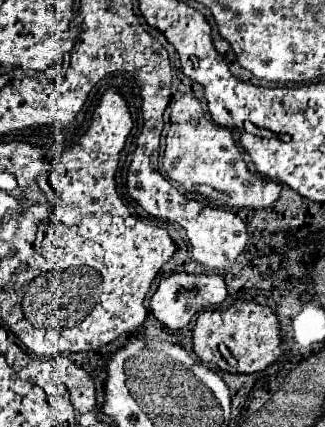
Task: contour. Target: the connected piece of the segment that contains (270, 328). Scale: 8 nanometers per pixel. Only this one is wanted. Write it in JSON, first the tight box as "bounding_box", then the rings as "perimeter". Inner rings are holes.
{"bounding_box":[193,300,281,374],"perimeter":[[[237,300],[227,310],[205,310],[199,314],[197,324],[193,328],[193,352],[203,362],[211,362],[221,370],[227,372],[241,372],[241,374],[253,374],[259,370],[265,370],[271,362],[275,362],[281,356],[279,348],[281,336],[279,336],[279,322],[277,316],[269,306],[261,306],[257,302],[245,302]],[[219,346],[227,346],[235,362],[231,364],[219,350]]]}

